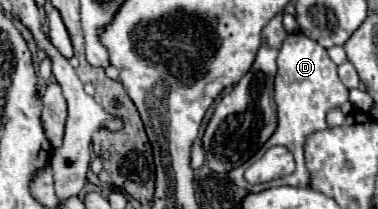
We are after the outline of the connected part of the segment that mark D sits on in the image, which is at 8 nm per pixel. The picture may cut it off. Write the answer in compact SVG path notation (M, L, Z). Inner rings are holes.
M292 33L282 43L282 49L280 49L280 55L278 55L278 73L276 73L276 81L274 81L274 101L278 105L278 129L274 131L274 135L264 143L254 157L228 173L230 181L234 181L238 187L250 189L248 181L244 179L244 171L274 145L282 145L282 147L290 149L290 153L296 159L296 171L288 177L276 179L269 183L308 187L310 185L310 173L308 173L306 161L304 161L306 137L310 137L316 131L328 129L326 113L330 109L338 109L342 103L348 101L348 89L338 79L336 65L326 55L326 49L320 47L318 43L314 43L310 37L306 37L302 33Z

